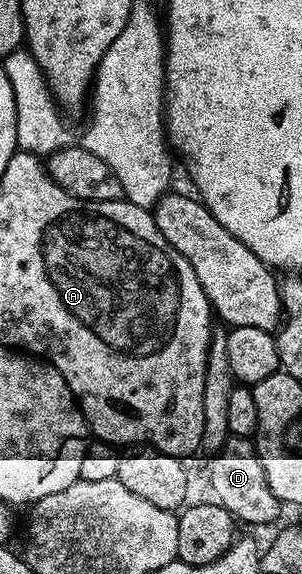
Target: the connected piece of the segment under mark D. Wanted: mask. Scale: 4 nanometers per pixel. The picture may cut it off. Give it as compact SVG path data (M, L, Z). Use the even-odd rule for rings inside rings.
M229 437L221 450L211 455L212 463L208 466L208 482L212 485L211 497L226 507L237 523L249 522L252 526L268 526L282 510L282 503L276 499L274 492L270 492L270 484L266 484L266 472L260 463L260 457L256 454L255 445L247 438Z

